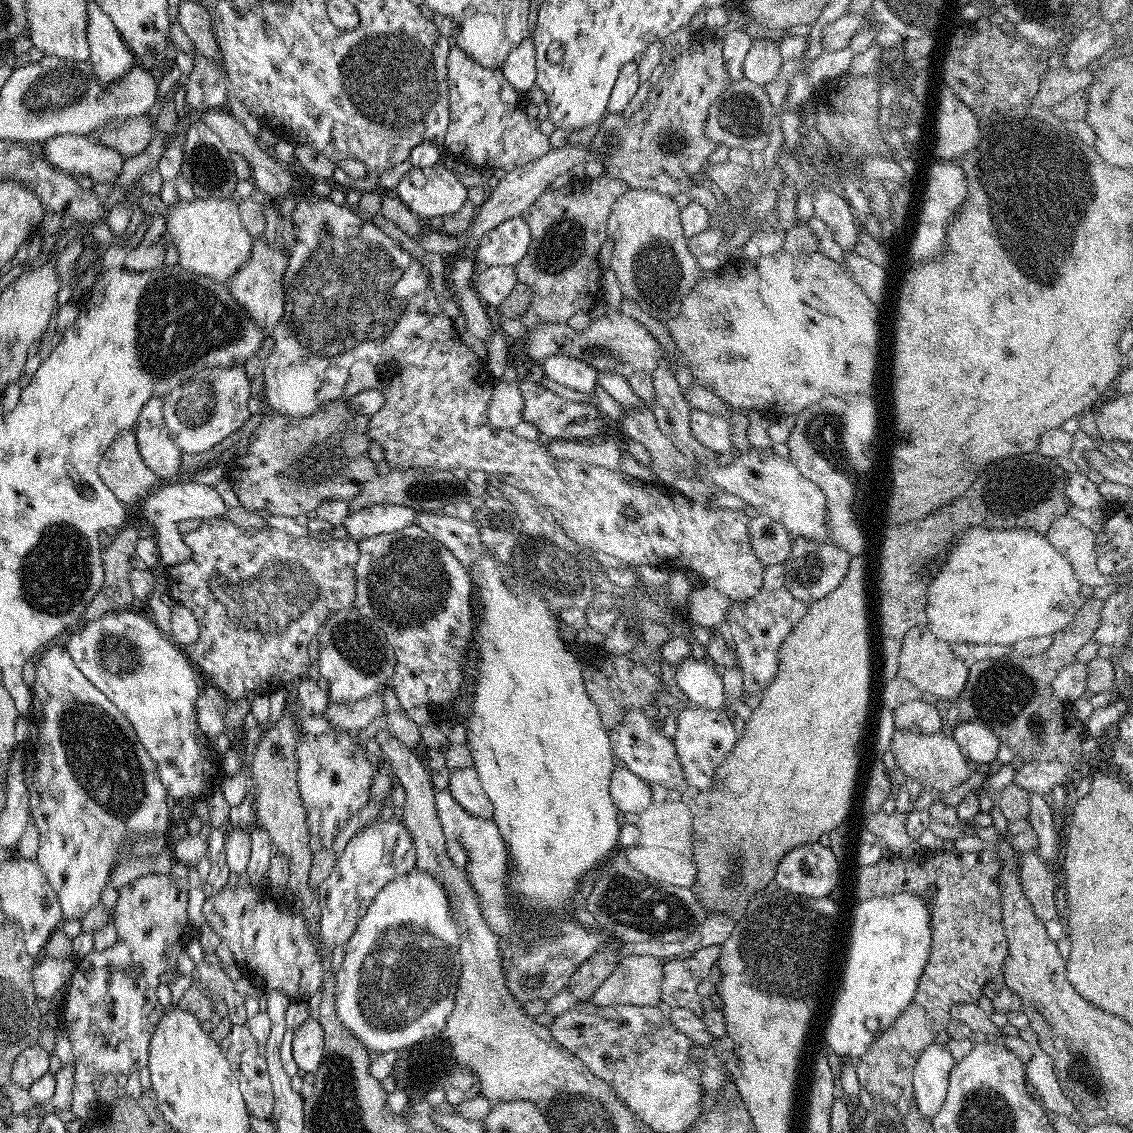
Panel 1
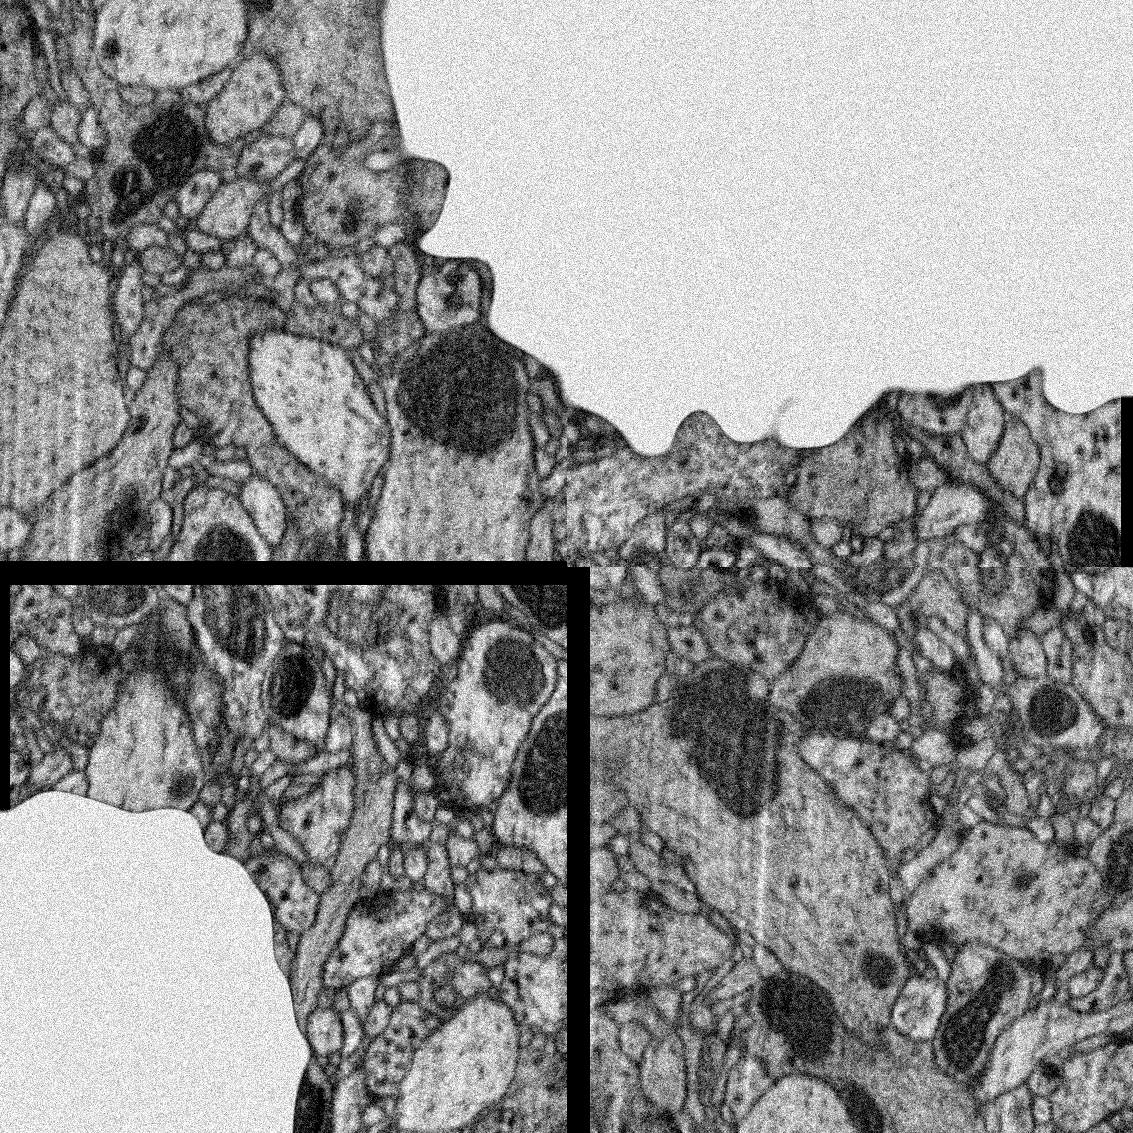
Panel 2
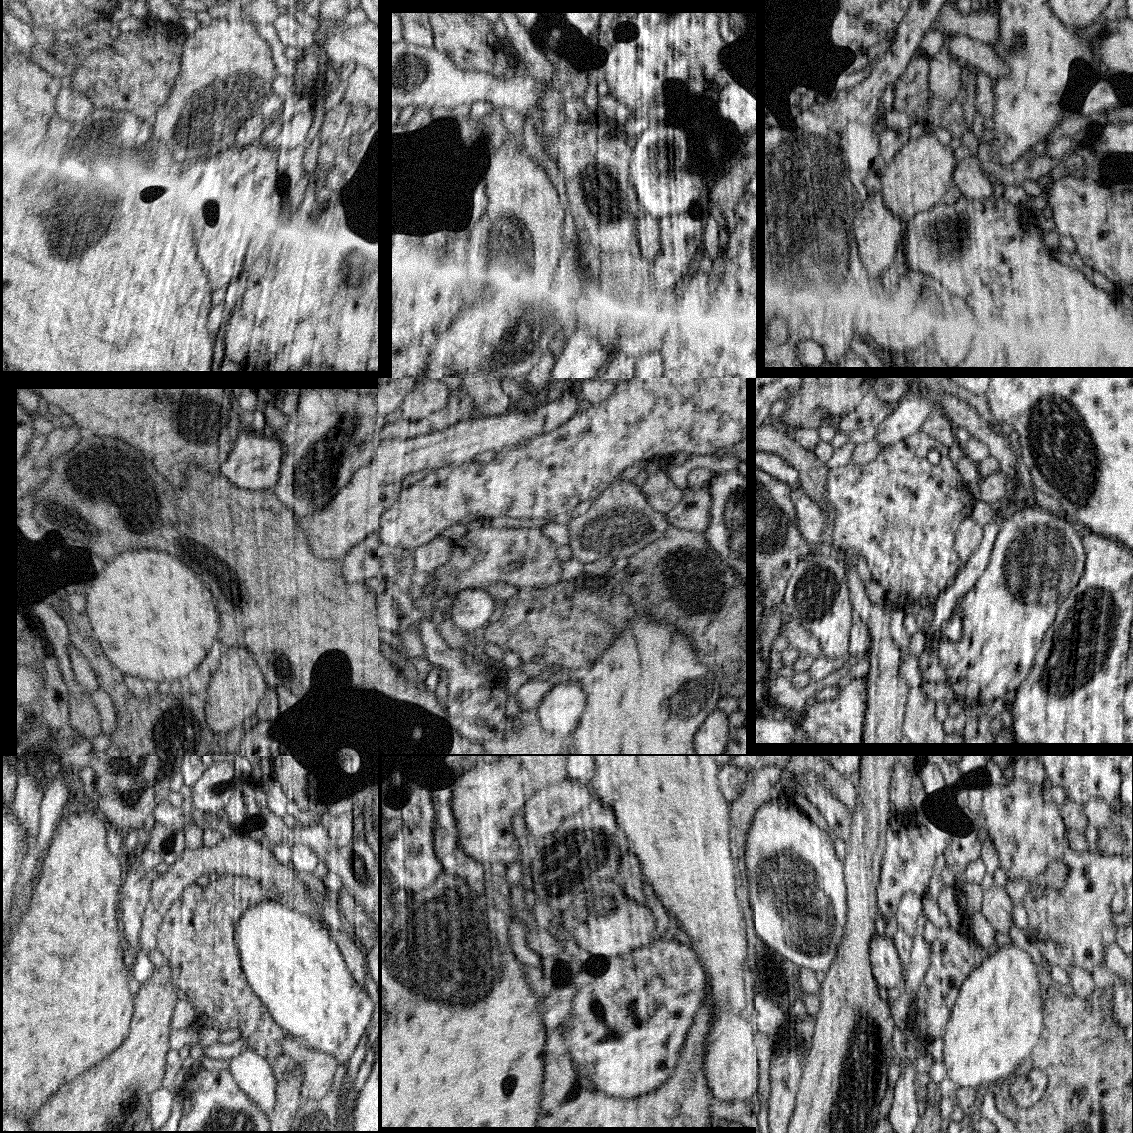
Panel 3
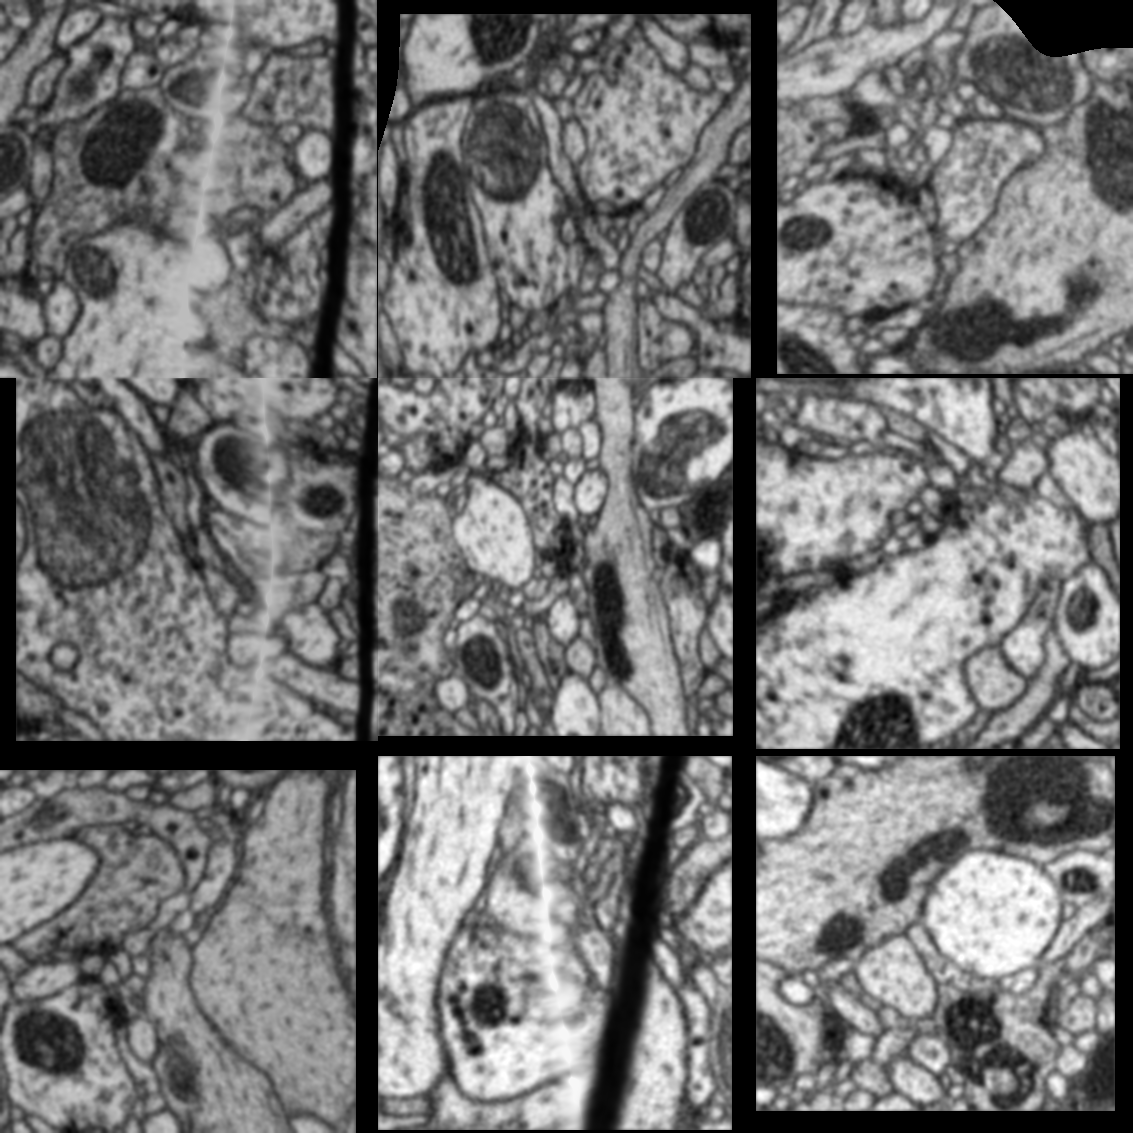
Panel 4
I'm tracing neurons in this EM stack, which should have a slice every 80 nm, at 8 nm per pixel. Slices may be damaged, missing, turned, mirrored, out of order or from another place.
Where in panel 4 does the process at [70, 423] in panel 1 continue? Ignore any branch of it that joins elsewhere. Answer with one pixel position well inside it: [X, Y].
[851, 681]

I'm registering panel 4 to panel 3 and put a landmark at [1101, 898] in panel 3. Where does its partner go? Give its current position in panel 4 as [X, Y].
[399, 424]

